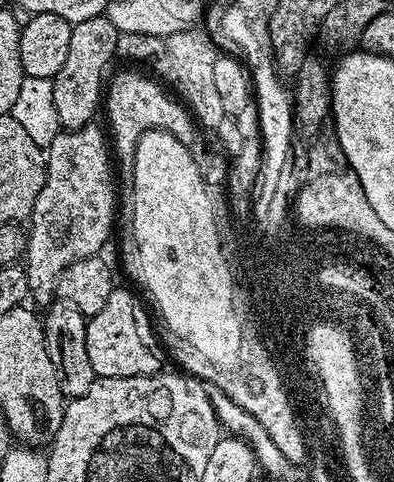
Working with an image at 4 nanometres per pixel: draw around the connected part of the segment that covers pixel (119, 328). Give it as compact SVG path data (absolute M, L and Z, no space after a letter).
M114 288L112 295L103 303L103 311L87 321L87 359L91 359L91 367L97 377L149 377L152 373L162 372L163 349L159 337L153 334L149 325L141 326L137 318L137 301L129 289Z

